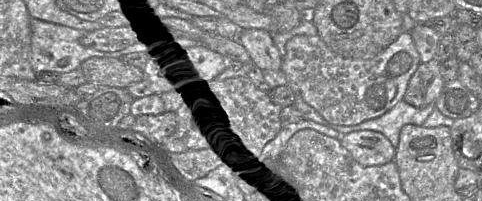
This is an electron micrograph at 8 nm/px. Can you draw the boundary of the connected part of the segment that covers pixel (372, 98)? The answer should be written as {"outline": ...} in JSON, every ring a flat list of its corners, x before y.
{"outline":[[411,31,402,32,394,42,368,59,343,57,330,49,318,34,294,36,287,41,285,48,281,70,285,73,287,85,328,122,345,126,377,118,389,111,403,99,409,80,421,63]]}

